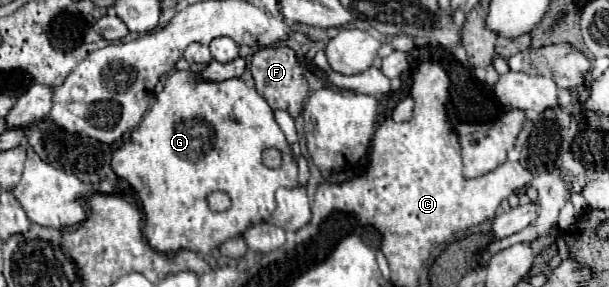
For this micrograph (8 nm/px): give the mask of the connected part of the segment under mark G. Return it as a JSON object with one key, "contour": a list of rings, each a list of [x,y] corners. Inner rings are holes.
{"contour":[[[176,70],[164,82],[164,90],[156,96],[142,122],[132,130],[130,140],[114,150],[112,168],[116,176],[124,178],[142,202],[144,212],[144,238],[156,250],[164,254],[176,254],[180,250],[196,252],[200,258],[212,256],[212,252],[226,240],[238,238],[254,224],[266,222],[276,208],[274,192],[278,188],[296,188],[298,164],[294,166],[292,146],[274,120],[268,102],[240,78],[226,82],[198,80],[194,72]],[[278,148],[282,152],[280,168],[266,168],[262,164],[262,150]],[[214,190],[222,190],[230,196],[232,206],[226,212],[212,212],[206,196]]]}

